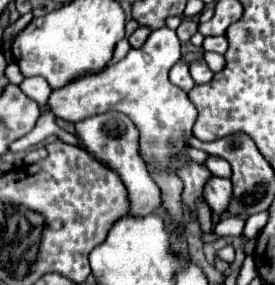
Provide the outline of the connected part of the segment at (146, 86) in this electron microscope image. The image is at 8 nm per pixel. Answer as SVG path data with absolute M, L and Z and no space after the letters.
M168 27L156 29L150 33L140 49L132 49L122 61L110 65L100 75L84 77L76 83L52 91L48 103L56 117L72 123L106 111L120 111L128 115L140 131L140 157L148 165L168 167L168 171L182 181L182 203L186 205L190 219L198 221L198 199L204 197L204 185L208 183L212 173L200 163L184 163L180 169L174 169L170 165L184 147L190 147L186 141L192 137L192 125L198 115L188 95L180 87L172 85L168 79L168 71L178 61L178 53L180 43L176 31Z

